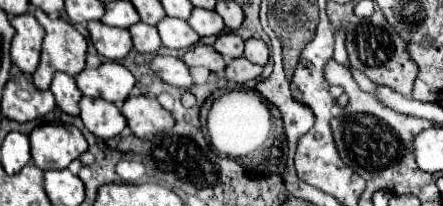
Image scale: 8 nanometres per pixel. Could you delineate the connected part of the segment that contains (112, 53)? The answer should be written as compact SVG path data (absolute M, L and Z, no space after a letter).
M103 21L89 23L89 35L91 35L91 41L93 41L95 49L99 51L99 55L103 55L111 61L127 57L129 51L133 49L131 33L127 29L109 27Z

